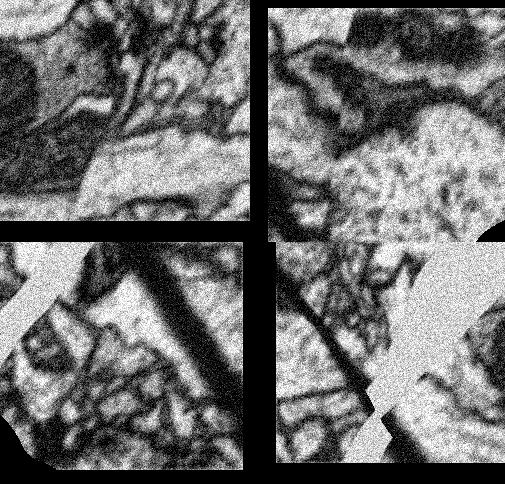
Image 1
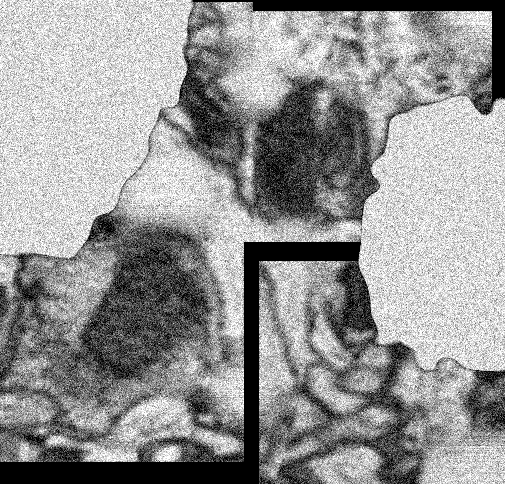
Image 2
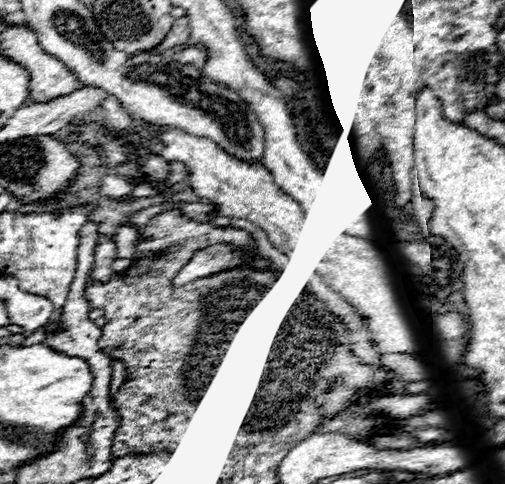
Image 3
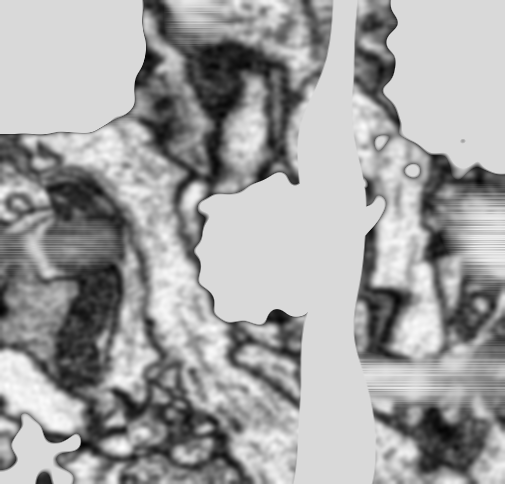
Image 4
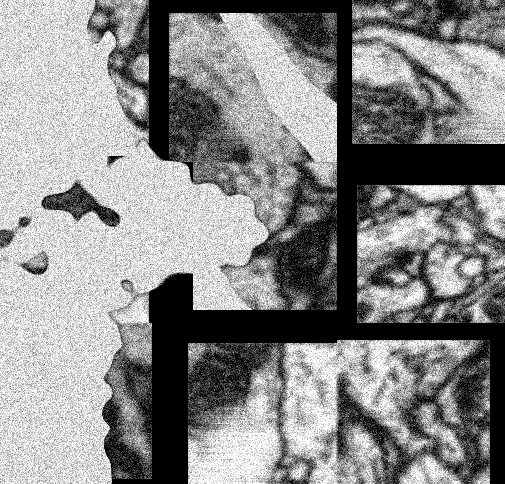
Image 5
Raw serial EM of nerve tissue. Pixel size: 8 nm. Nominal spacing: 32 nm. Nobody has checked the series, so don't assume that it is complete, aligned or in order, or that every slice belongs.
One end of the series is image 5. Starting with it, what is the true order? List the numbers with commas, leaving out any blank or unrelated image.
5, 1, 4, 2, 3

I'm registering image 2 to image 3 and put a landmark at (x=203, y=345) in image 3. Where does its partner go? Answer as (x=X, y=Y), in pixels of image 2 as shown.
(x=109, y=309)

